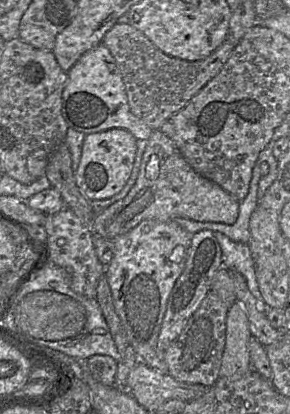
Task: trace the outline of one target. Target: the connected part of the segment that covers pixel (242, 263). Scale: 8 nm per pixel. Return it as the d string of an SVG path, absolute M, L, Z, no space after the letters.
M215 232L215 236L221 246L223 267L239 272L245 277L250 292L257 300L258 309L266 313L270 307L265 304L260 292L249 244L235 242L222 232Z

